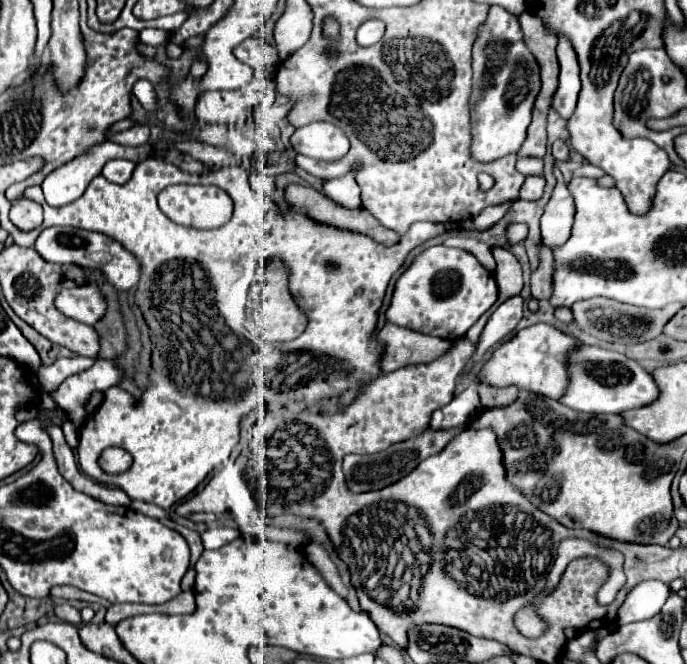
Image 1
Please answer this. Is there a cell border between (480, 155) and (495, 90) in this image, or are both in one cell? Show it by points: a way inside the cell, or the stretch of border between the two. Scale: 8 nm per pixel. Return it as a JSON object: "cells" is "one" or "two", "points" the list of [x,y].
{"cells":"one","points":[[487,123]]}

